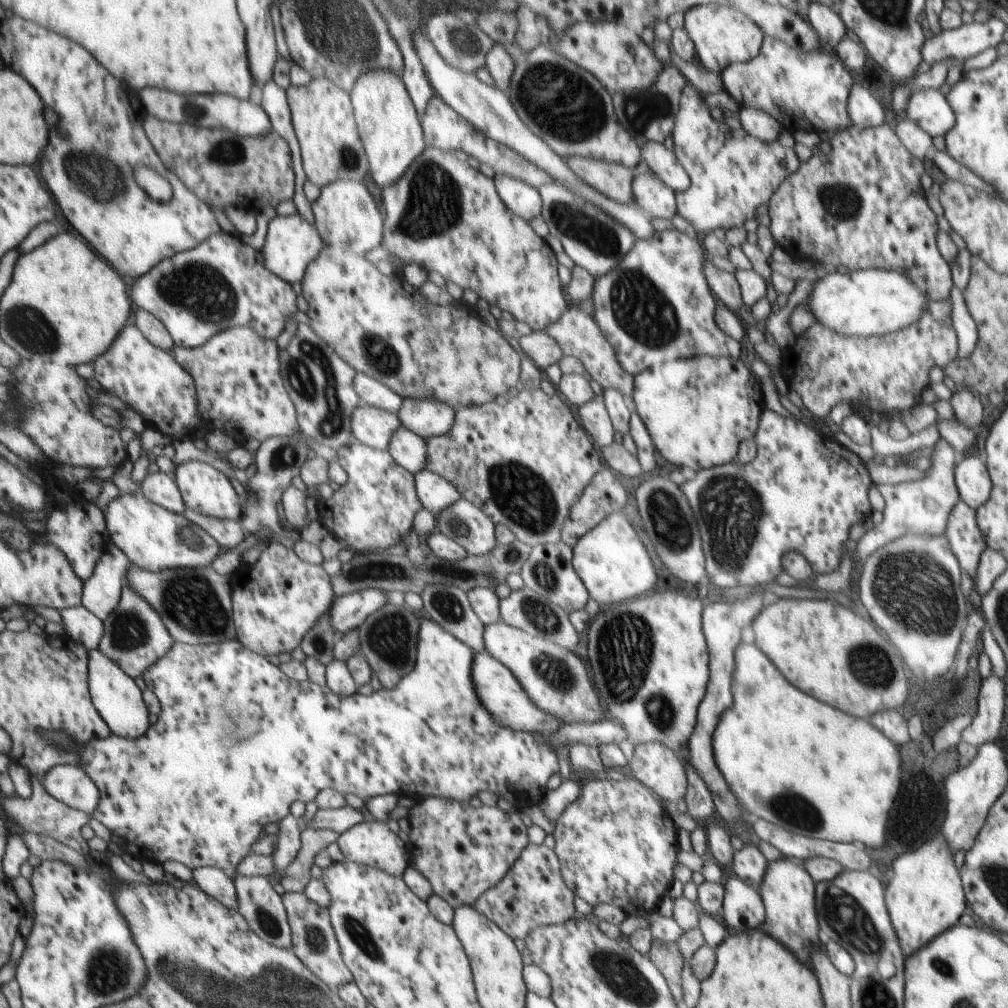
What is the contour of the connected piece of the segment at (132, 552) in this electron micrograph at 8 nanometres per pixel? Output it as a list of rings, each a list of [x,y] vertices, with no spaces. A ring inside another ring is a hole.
[[[123,494],[112,501],[106,510],[108,515],[108,526],[113,541],[132,559],[134,565],[159,573],[160,571],[168,571],[169,569],[203,569],[211,567],[214,560],[222,554],[223,544],[212,533],[209,533],[199,524],[191,521],[186,514],[180,514],[155,502],[148,497]]]

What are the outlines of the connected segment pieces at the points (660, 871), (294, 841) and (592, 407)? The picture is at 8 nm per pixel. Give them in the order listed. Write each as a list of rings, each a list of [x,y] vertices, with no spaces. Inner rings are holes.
[[[634,776],[622,780],[592,779],[582,785],[580,794],[555,822],[553,832],[561,875],[566,886],[588,904],[611,904],[620,907],[626,916],[648,917],[658,912],[659,902],[668,892],[672,868],[676,862],[676,828],[652,792]]]
[[[290,814],[278,824],[279,848],[274,853],[277,870],[287,872],[290,865],[299,857],[303,847],[304,824],[302,819]]]
[[[602,395],[594,396],[590,402],[580,407],[580,420],[583,420],[584,428],[589,435],[593,436],[596,444],[605,447],[613,442],[615,428]]]

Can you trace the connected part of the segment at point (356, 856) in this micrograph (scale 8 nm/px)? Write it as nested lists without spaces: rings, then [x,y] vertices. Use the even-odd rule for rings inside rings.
[[[362,821],[355,824],[342,834],[338,843],[346,860],[383,869],[384,872],[391,873],[395,877],[402,877],[410,862],[410,854],[408,854],[404,842],[383,821]]]

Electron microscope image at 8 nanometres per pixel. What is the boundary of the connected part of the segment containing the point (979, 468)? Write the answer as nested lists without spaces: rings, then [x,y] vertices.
[[[960,456],[955,466],[955,483],[959,498],[975,509],[988,500],[992,490],[987,464],[978,456]]]

